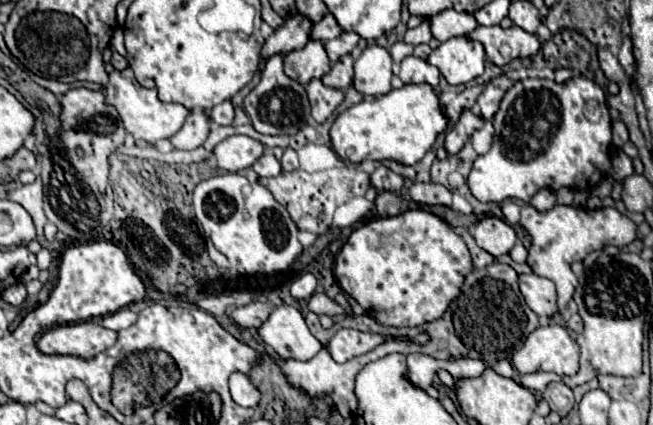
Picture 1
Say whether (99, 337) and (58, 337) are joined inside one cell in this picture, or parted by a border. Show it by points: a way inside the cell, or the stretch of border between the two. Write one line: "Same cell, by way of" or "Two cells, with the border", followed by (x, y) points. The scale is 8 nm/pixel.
Same cell, by way of (83, 340)

